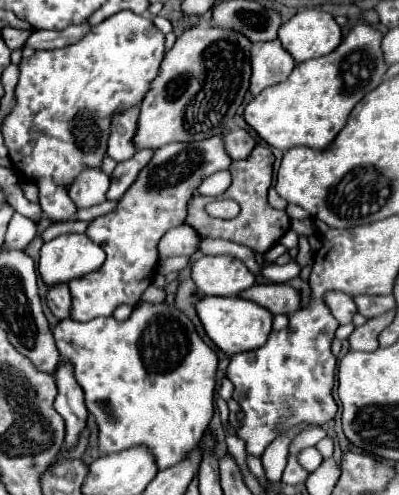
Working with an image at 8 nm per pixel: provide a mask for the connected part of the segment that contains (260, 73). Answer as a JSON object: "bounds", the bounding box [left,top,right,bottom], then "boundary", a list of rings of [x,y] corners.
{"bounds":[250,39,296,95],"boundary":[[[278,39],[266,43],[254,43],[250,93],[258,95],[262,89],[284,81],[292,73],[294,65],[296,65],[294,59]]]}

